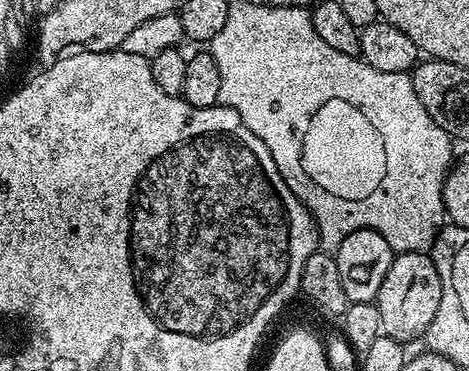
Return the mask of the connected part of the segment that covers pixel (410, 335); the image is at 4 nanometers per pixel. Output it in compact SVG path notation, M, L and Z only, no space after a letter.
M404 251L396 254L389 265L389 273L385 273L385 281L381 281L381 289L373 302L381 312L381 332L393 337L398 343L410 344L410 339L426 336L433 317L437 317L437 305L441 305L441 277L437 273L435 263L430 254L421 251Z

